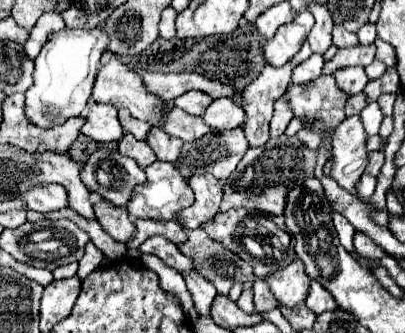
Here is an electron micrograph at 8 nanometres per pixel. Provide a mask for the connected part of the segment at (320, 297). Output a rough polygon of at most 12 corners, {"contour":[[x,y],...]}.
{"contour":[[309,283],[305,305],[321,315],[335,311],[337,303],[319,283]]}

